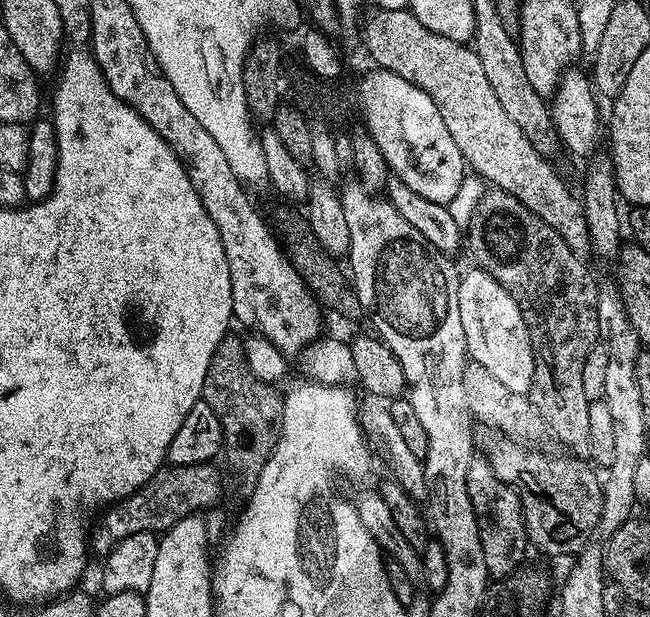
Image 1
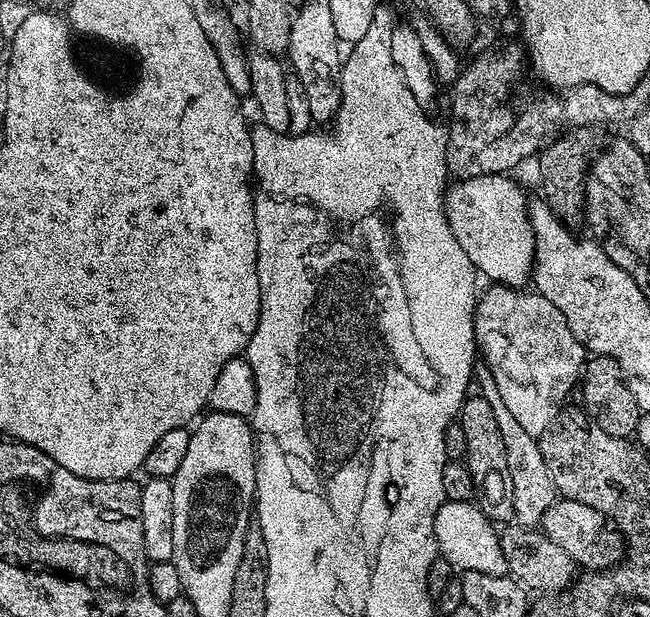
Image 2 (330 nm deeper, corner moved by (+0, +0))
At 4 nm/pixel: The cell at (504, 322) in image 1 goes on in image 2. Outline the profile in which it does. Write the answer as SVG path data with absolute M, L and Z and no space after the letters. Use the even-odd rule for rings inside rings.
M498 283L488 287L492 288L483 289L476 301L476 347L494 374L494 386L498 386L510 414L526 434L543 437L559 421L572 387L581 383L586 350L574 338L562 310L539 292Z

